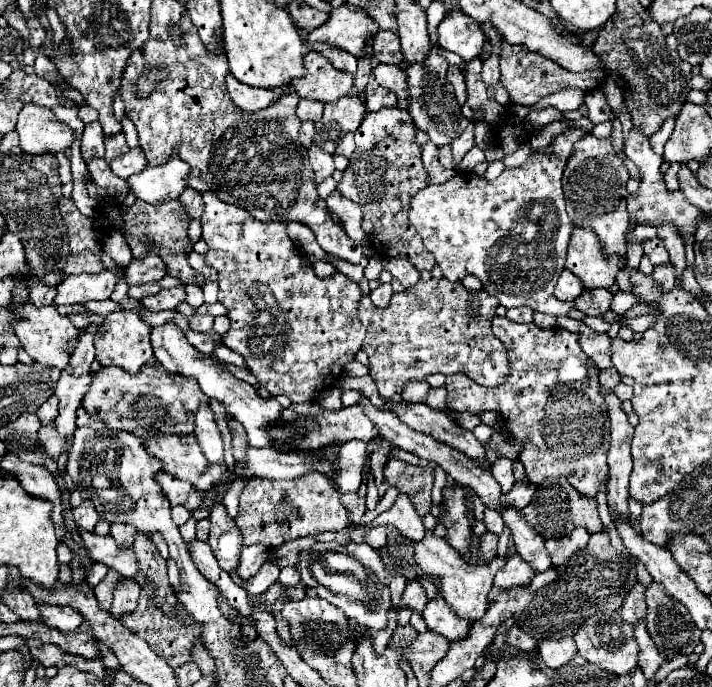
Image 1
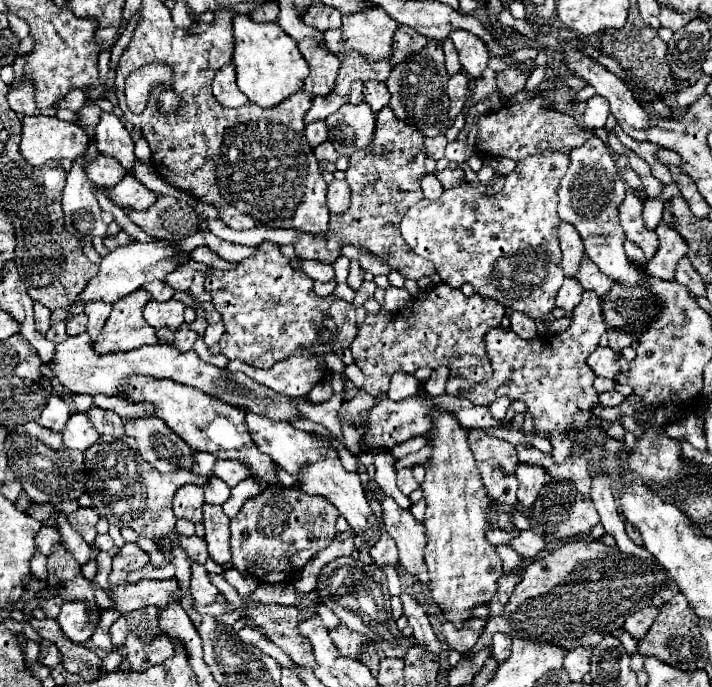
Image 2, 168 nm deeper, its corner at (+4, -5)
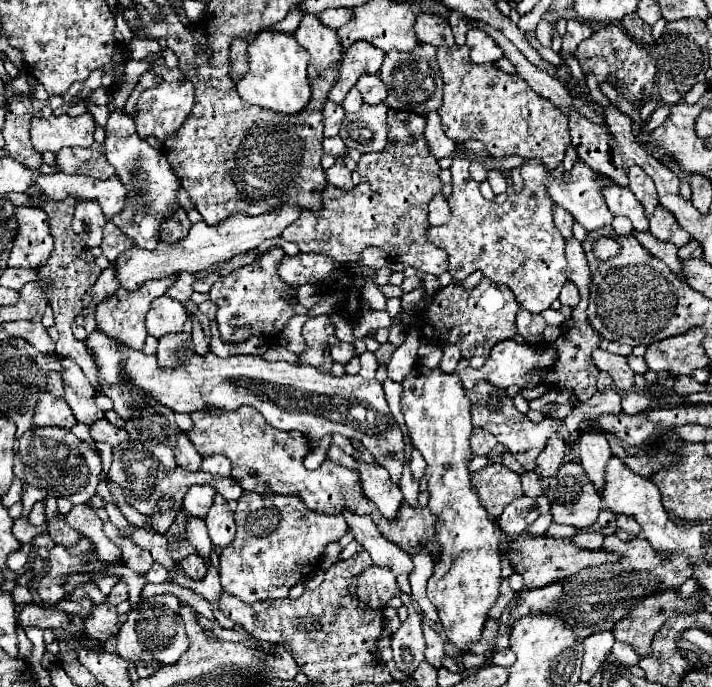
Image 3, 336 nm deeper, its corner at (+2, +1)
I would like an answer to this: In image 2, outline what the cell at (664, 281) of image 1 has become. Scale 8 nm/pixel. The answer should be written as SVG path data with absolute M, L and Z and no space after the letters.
M664 220L658 222L658 226L654 228L658 234L658 250L652 256L652 260L646 262L644 272L648 276L660 278L660 280L672 280L674 278L674 268L678 264L678 260L682 256L686 256L688 246L684 242L684 238L672 230Z

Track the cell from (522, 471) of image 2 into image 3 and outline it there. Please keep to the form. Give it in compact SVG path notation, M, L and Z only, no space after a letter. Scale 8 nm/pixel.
M554 434L550 436L542 454L538 454L538 468L534 472L538 472L540 478L554 476L562 464L562 458L564 458L564 442L558 434Z

